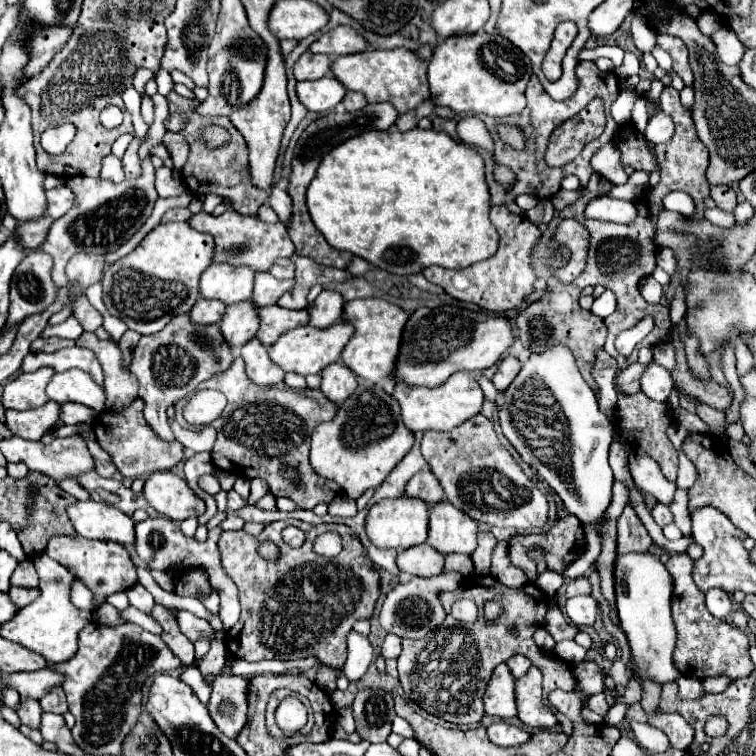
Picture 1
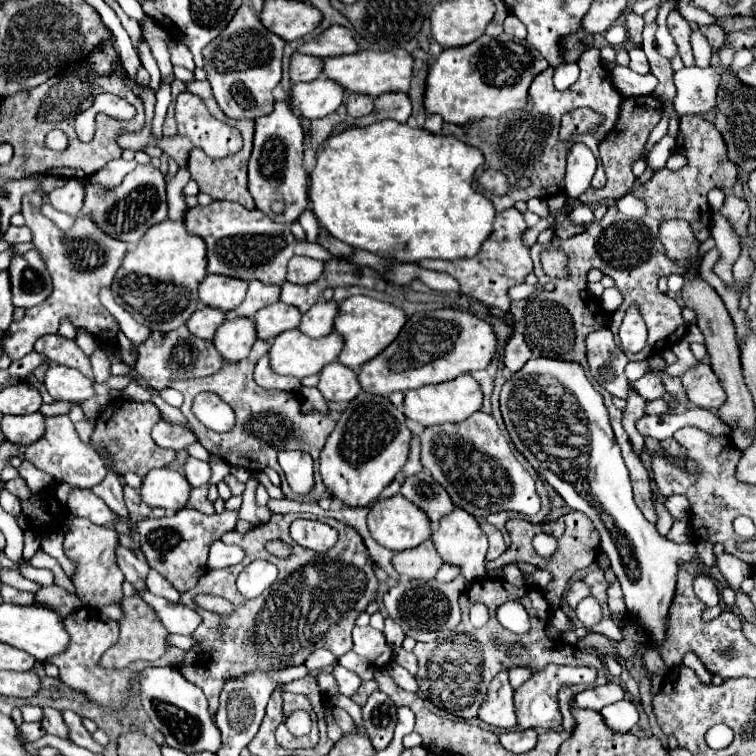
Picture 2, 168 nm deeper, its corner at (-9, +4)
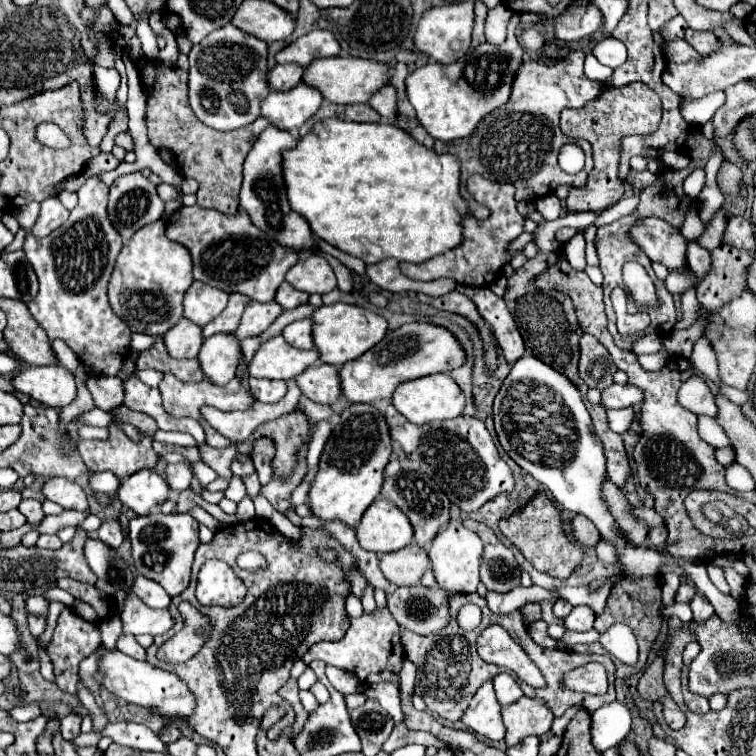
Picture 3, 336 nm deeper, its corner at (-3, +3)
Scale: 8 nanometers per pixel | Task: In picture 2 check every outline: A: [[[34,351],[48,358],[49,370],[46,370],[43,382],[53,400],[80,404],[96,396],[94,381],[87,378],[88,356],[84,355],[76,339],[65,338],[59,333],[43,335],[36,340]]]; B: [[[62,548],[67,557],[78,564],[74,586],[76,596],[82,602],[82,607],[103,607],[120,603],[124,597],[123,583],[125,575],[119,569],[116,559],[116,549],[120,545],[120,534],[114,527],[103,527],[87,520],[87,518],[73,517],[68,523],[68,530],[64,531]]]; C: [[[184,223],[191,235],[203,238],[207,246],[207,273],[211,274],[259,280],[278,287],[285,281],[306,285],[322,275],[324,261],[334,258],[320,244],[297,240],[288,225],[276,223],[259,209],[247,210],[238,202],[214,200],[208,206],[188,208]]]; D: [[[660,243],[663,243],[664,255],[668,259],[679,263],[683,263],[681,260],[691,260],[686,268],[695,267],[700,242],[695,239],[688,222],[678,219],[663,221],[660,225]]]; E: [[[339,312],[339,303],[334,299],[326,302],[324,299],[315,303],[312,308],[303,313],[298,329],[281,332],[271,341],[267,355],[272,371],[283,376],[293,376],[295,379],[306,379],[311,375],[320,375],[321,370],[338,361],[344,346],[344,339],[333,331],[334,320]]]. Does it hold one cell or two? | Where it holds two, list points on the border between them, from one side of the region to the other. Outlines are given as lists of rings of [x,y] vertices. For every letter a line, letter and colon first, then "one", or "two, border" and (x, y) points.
A: two, border (49, 363), (60, 363), (76, 367), (86, 376)
B: one
C: two, border (323, 261), (307, 255), (296, 255), (286, 265), (286, 280)
D: one
E: two, border (297, 329), (312, 337), (320, 337), (333, 331)

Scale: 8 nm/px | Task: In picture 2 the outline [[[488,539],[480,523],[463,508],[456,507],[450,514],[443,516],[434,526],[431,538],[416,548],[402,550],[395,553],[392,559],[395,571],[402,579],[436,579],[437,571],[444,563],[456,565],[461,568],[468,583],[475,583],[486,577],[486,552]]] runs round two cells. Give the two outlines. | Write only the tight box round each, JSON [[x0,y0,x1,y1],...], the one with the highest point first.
[[430,508,488,583],[392,539,444,580]]

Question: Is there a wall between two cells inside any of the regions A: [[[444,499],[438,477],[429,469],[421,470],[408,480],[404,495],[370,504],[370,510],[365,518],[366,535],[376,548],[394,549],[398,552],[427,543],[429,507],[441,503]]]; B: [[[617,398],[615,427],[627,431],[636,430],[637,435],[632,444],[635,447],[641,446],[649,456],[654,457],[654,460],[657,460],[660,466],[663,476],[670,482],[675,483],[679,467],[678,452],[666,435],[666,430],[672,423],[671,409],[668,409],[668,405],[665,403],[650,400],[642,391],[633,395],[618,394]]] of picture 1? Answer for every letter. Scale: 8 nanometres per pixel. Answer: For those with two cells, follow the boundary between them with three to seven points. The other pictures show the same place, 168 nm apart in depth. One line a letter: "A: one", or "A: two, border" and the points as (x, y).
A: two, border (404, 495), (410, 498), (419, 498), (428, 507)
B: one

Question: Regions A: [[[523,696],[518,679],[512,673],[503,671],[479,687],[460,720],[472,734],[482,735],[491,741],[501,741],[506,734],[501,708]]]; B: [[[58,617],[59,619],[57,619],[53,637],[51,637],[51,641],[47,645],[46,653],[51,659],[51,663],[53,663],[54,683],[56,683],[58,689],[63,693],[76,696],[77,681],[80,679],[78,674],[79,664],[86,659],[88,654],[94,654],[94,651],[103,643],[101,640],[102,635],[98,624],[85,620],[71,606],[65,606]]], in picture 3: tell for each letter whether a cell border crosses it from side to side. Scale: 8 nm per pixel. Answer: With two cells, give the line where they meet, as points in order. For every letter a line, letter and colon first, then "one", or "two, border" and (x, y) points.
A: two, border (492, 680), (493, 690), (501, 707)
B: one

